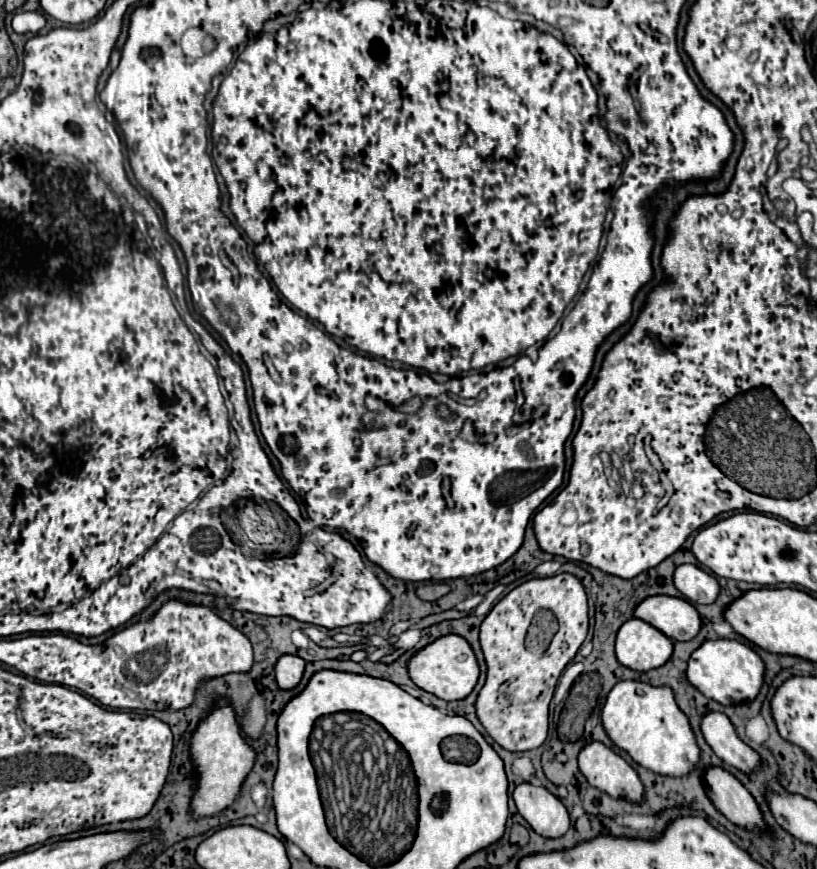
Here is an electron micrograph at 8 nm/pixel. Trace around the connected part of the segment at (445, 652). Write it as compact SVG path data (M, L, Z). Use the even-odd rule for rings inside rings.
M448 634L438 638L436 642L432 642L430 646L426 646L424 650L420 650L416 656L412 656L410 664L410 678L412 682L422 688L424 692L430 692L446 702L454 702L454 700L464 700L474 686L478 684L480 678L480 668L476 662L476 656L470 648L470 644L456 634Z

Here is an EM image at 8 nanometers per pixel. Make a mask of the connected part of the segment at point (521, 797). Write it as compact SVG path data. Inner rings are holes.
M524 782L514 789L512 798L518 812L536 834L544 838L560 838L570 828L568 810L546 788Z

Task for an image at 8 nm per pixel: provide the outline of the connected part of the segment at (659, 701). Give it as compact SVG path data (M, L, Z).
M618 682L612 692L606 698L606 704L602 708L602 726L606 730L606 734L610 736L610 740L620 748L626 750L632 760L660 776L688 776L696 764L700 762L700 748L696 744L694 732L690 728L690 722L686 720L686 714L678 708L676 700L674 700L674 692L666 686L656 688L644 682Z

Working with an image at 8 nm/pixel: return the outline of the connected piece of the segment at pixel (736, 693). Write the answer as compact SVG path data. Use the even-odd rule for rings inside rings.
M708 640L690 656L686 676L690 684L694 684L694 688L698 688L706 698L716 700L722 706L732 706L756 700L764 682L764 662L752 648L742 642Z

